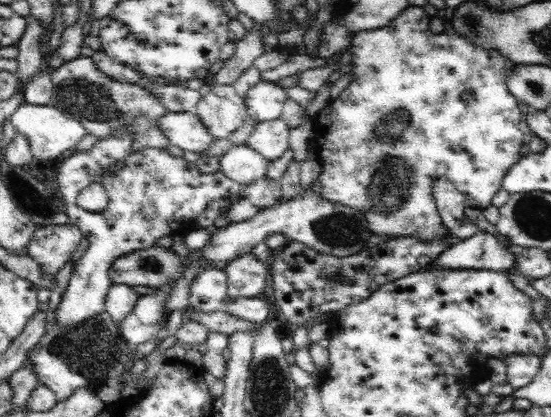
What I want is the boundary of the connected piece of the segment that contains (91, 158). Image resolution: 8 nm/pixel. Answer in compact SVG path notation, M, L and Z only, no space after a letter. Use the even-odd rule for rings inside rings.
M121 125L117 138L107 138L97 142L90 151L72 152L58 162L59 192L65 201L65 208L69 223L78 226L83 236L89 240L89 247L77 260L69 278L66 289L55 309L54 323L58 329L67 329L106 310L105 299L109 287L112 285L107 268L115 258L129 254L134 250L141 250L155 245L161 236L173 236L182 232L208 208L209 204L219 199L235 199L242 192L242 184L231 180L223 171L218 170L210 175L202 174L195 163L188 163L183 157L173 157L164 149L147 148L147 150L133 151L132 138ZM91 182L100 182L107 191L108 205L103 212L89 212L83 210L76 202L78 194Z

